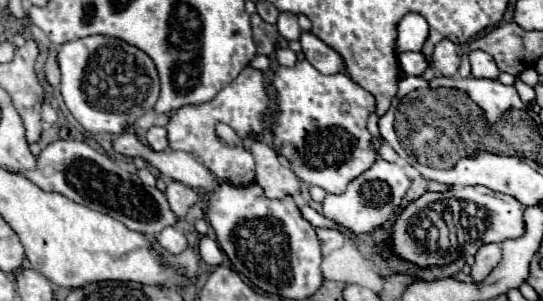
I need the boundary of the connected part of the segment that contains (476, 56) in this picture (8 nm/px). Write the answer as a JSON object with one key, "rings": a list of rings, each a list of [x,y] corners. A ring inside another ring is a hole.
{"rings":[[[482,50],[470,52],[470,66],[472,66],[472,76],[476,78],[498,78],[500,70],[494,64],[494,58]]]}

